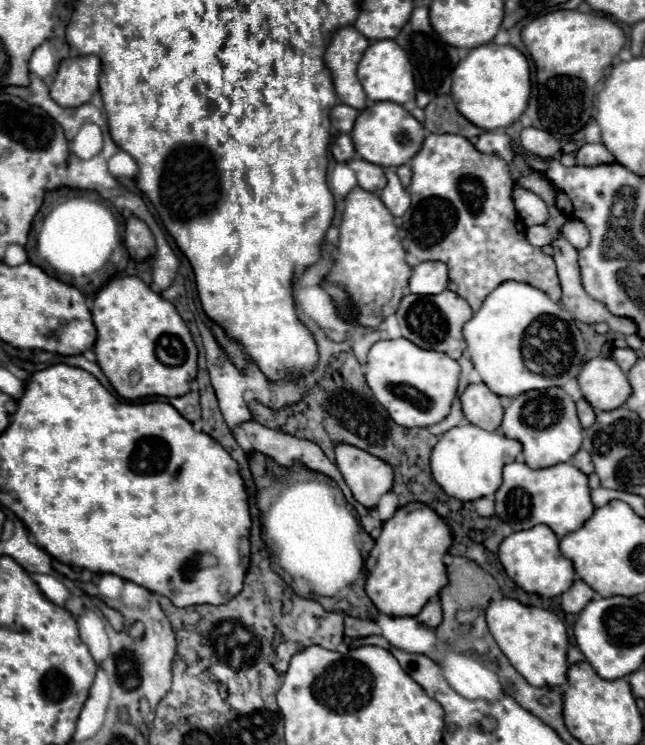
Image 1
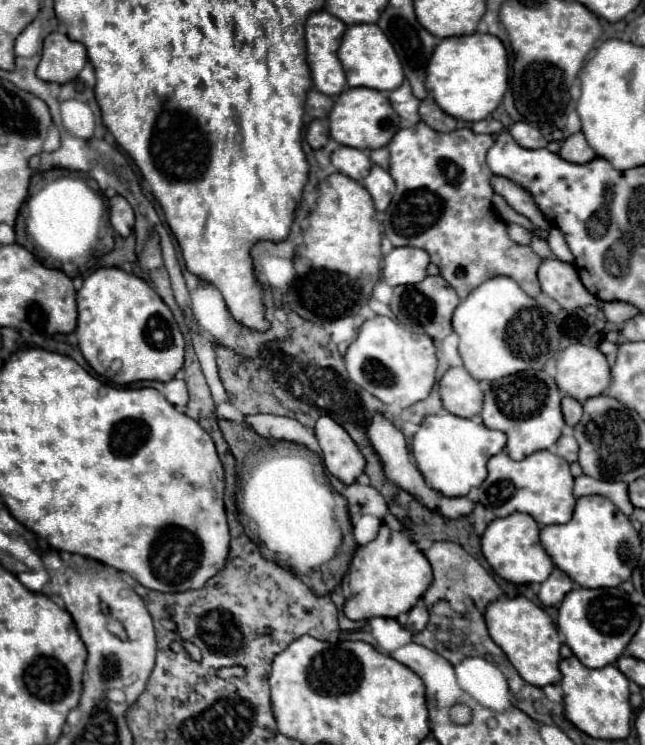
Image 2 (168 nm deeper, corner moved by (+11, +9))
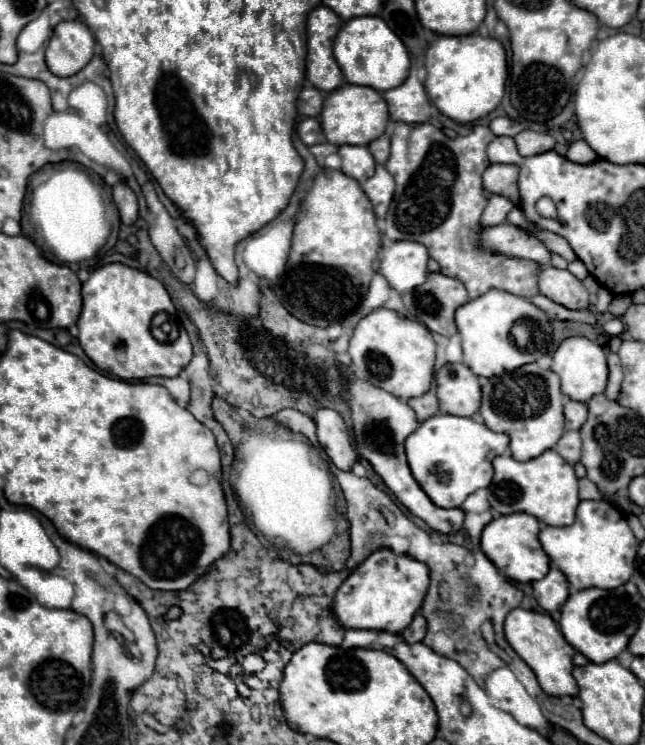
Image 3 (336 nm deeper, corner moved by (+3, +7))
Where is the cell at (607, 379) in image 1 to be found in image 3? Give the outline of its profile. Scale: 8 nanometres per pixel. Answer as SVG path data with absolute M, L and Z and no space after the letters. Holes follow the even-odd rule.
M579 336L567 338L559 344L559 348L553 354L551 370L561 378L561 392L571 400L579 400L579 402L589 402L595 394L603 394L609 380L609 368L607 368L607 358L603 348Z

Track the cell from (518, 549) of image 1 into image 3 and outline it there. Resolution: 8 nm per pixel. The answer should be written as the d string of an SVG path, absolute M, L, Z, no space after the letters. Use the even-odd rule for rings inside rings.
M515 512L507 516L499 516L497 520L491 520L483 534L481 534L481 548L485 556L511 580L515 582L535 582L549 572L549 556L545 556L545 550L541 548L541 542L537 540L537 532L541 530L541 524L535 516L525 512Z

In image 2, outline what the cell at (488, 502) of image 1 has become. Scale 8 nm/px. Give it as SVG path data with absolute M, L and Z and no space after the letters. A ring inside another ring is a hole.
M373 414L369 426L367 426L367 438L369 442L373 444L377 456L381 458L381 464L383 464L383 474L385 478L395 484L397 488L409 492L411 496L415 496L427 510L437 510L441 512L445 518L459 518L459 516L467 516L471 510L473 510L473 502L467 498L467 496L461 496L461 498L445 498L441 494L437 494L433 488L429 488L421 476L421 472L417 470L415 462L411 460L409 456L409 450L407 450L407 442L405 442L405 436L403 432L391 422L387 420L383 414Z

